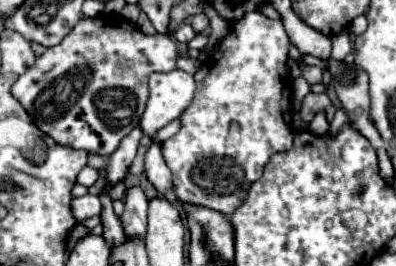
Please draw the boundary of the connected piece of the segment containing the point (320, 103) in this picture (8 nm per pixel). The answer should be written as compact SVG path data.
M307 93L301 105L301 117L309 123L317 111L325 111L327 117L331 119L335 113L335 105L327 97L327 93Z

